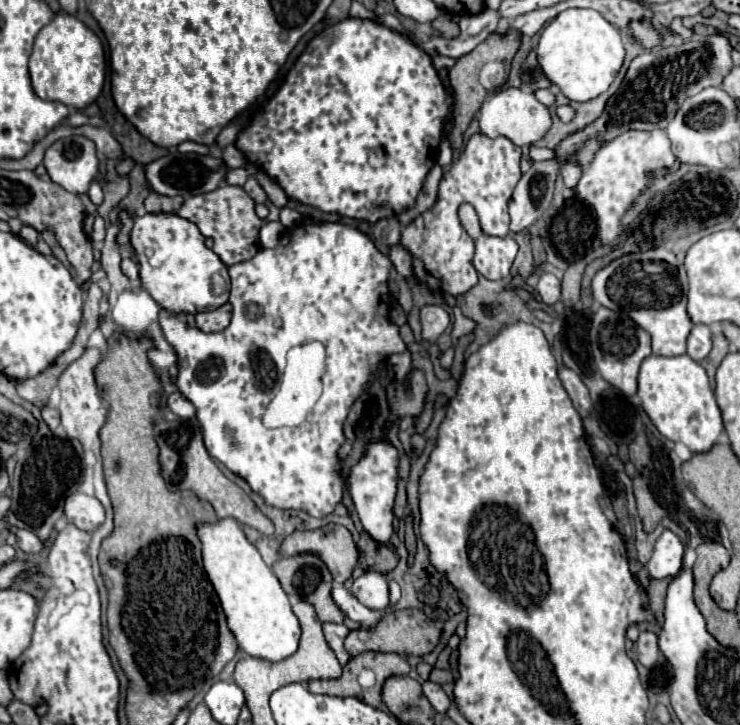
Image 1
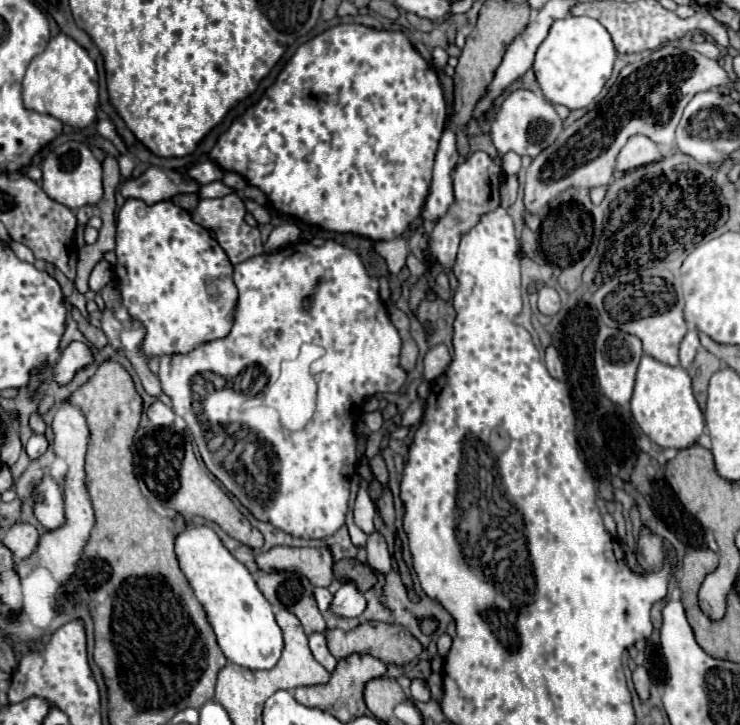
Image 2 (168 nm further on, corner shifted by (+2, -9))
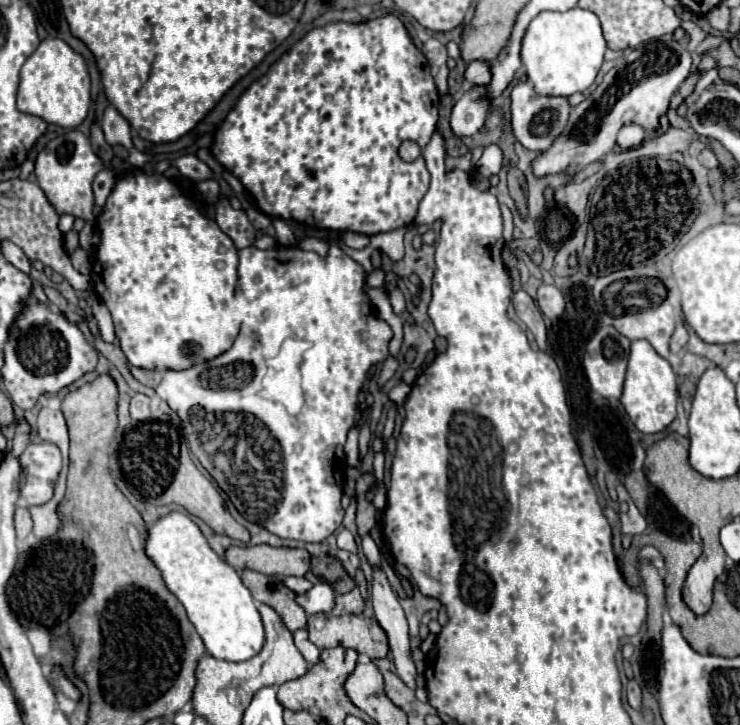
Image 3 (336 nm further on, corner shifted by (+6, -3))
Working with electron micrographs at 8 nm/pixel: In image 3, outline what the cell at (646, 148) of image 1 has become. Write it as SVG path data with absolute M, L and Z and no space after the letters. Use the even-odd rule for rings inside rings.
M627 125L627 127L623 127L619 131L619 137L617 137L617 145L623 151L633 149L633 147L641 145L643 141L645 141L645 131L639 125Z

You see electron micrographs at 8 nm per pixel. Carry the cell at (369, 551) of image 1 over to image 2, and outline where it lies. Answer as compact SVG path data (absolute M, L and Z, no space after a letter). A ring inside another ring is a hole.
M357 559L335 561L333 575L335 575L335 579L339 579L343 583L353 583L361 593L375 585L375 573L367 565L361 565Z

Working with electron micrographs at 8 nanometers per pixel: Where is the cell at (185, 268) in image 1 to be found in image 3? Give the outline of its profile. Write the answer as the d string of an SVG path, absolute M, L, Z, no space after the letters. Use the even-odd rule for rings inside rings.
M139 169L121 175L97 225L101 245L95 251L91 269L93 287L107 305L115 323L115 335L121 339L121 349L133 367L187 369L221 355L233 345L239 333L239 323L233 317L237 249L213 219L207 219L195 209L175 181L163 175L147 175ZM187 343L199 347L197 353L191 353Z

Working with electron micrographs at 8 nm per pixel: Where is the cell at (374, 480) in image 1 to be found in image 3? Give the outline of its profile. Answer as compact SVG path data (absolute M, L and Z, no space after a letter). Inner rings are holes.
M373 567L373 581L371 581L371 601L375 607L375 617L379 625L385 629L389 637L391 655L397 667L397 675L409 689L417 687L417 669L411 659L409 649L409 633L407 633L407 619L399 605L397 595L393 593L385 571Z

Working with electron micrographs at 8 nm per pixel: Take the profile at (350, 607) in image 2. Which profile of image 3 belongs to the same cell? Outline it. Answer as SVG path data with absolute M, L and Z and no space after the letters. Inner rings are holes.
M321 581L313 585L307 593L297 595L297 603L309 613L329 613L335 607L335 593L333 587L327 581Z

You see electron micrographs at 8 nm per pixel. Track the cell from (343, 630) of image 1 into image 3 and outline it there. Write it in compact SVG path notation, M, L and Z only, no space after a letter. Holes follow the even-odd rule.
M299 629L293 633L293 639L295 639L295 645L301 651L301 655L309 661L309 665L315 665L321 659L321 649L317 645L313 645L307 635L309 635L307 629Z

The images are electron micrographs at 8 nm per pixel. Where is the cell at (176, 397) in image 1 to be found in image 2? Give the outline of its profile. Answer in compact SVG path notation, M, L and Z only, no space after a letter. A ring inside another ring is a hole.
M159 399L153 403L153 405L149 405L147 407L147 417L149 417L149 421L153 423L153 425L171 425L173 423L173 411L167 407L167 405L163 405Z

